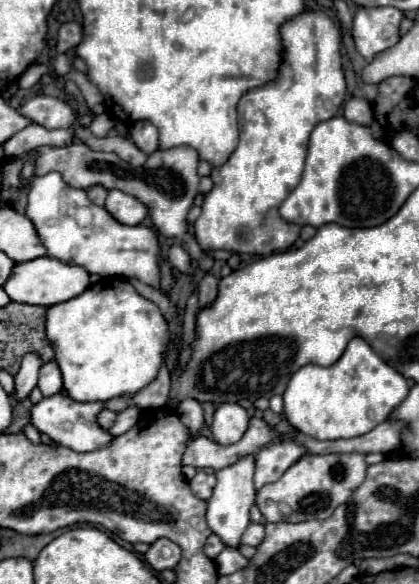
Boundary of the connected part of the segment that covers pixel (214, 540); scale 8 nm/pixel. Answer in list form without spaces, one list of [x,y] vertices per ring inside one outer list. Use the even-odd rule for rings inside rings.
[[[211,534],[211,536],[207,538],[207,544],[205,544],[205,554],[207,554],[211,560],[215,560],[223,548],[225,548],[225,544],[221,542],[221,538],[215,536],[215,534]]]

